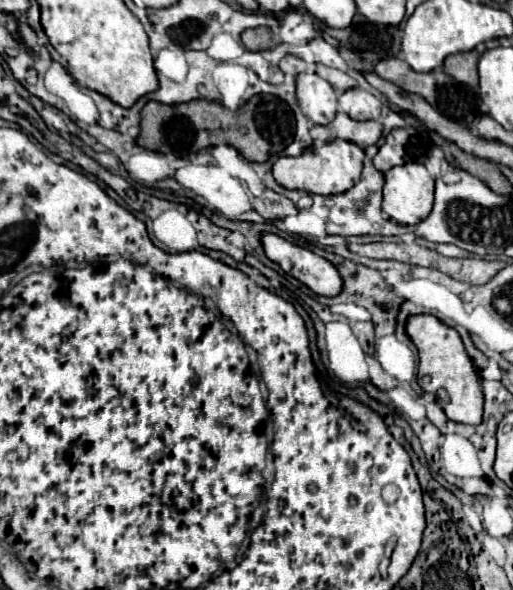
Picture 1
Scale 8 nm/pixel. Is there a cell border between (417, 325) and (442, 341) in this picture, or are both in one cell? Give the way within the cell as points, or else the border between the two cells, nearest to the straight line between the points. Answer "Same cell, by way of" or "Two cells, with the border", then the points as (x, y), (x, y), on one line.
Same cell, by way of (428, 338)

